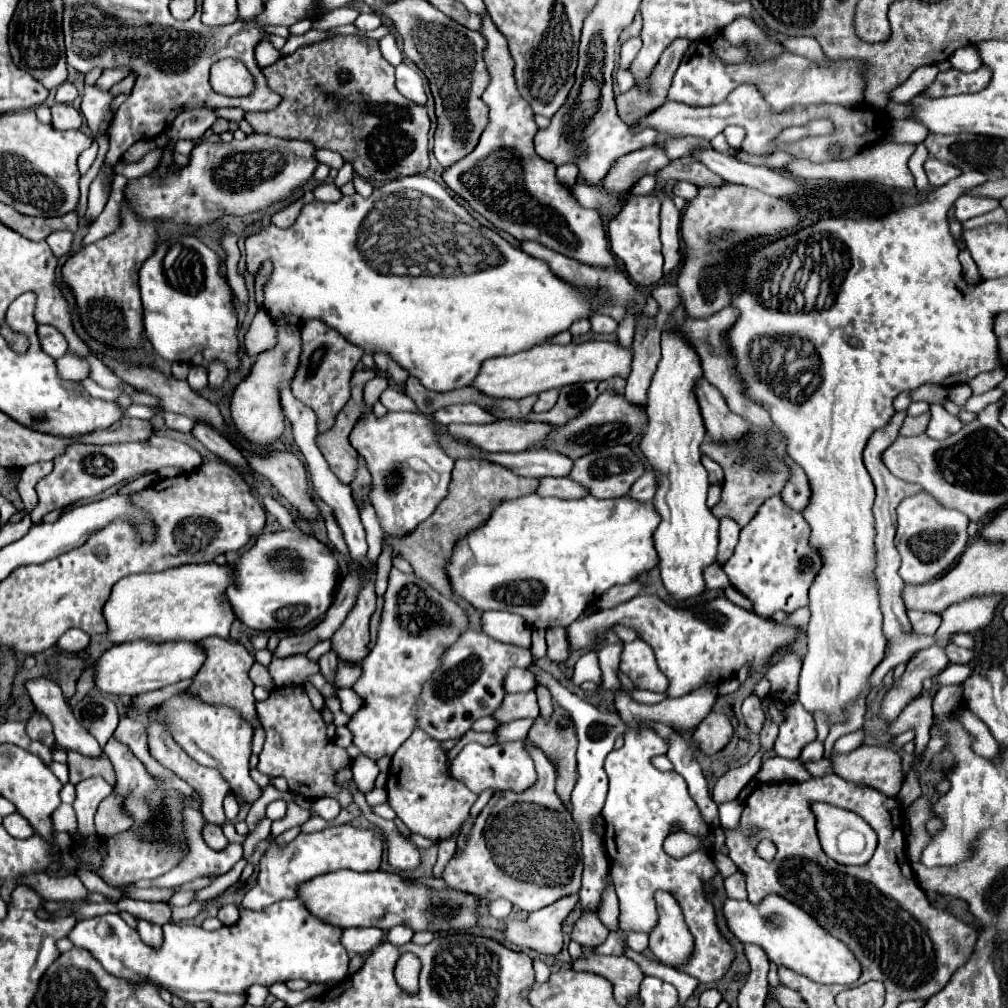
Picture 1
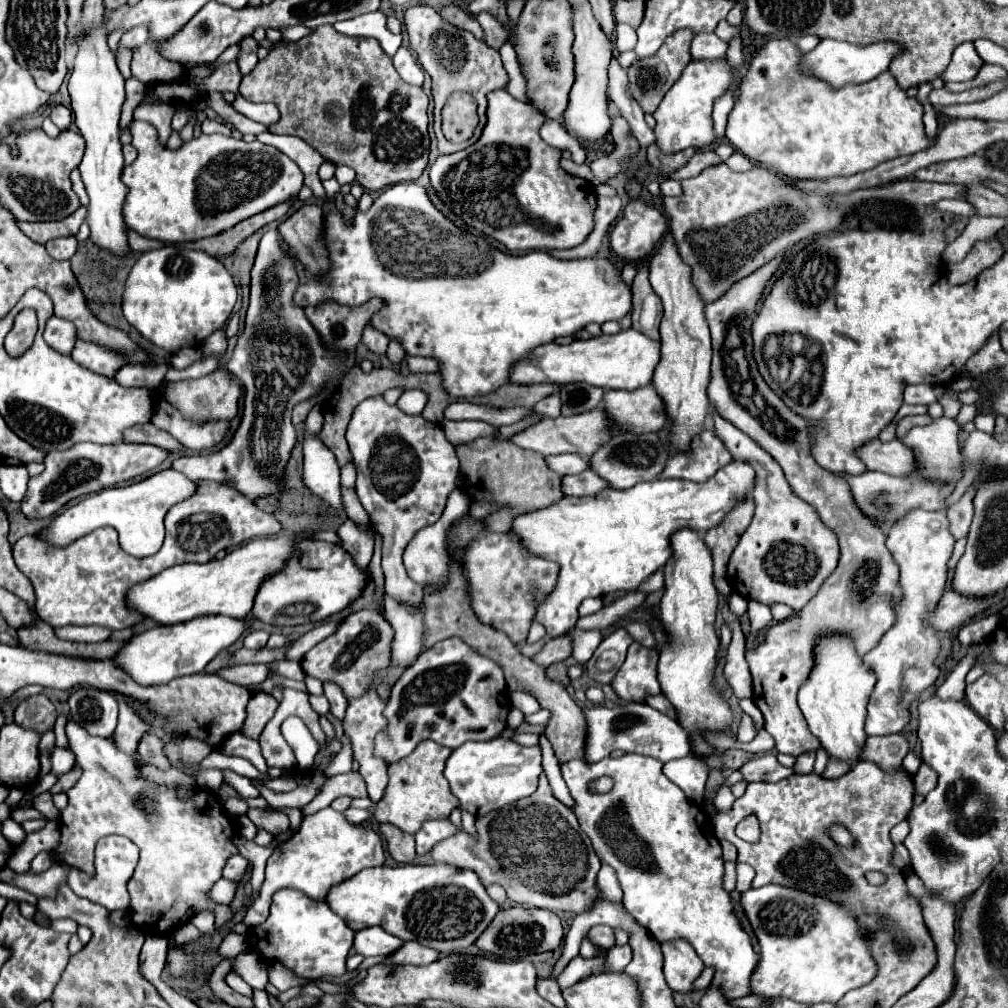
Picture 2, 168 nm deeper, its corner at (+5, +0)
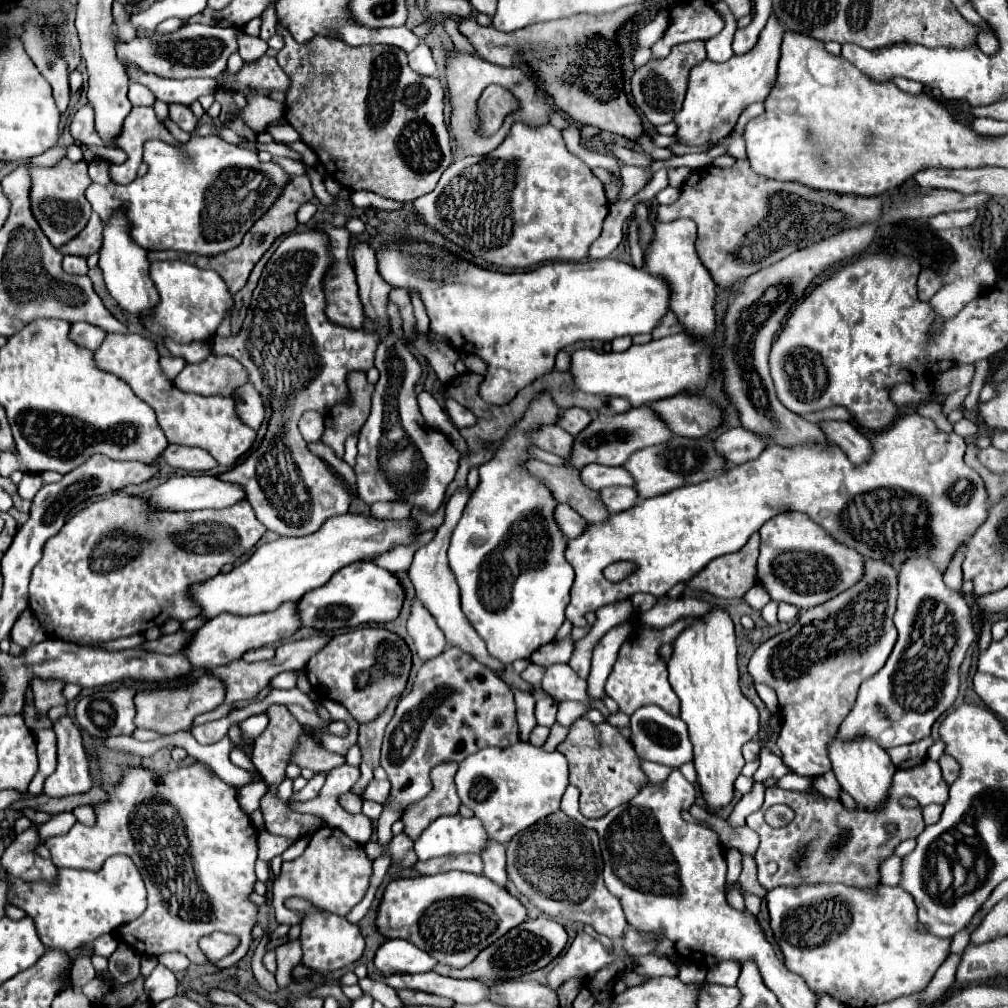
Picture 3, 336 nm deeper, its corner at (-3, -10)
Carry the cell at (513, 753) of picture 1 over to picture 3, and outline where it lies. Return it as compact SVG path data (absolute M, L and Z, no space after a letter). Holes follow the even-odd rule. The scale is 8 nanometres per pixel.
M529 742L509 748L483 748L467 756L455 774L461 802L483 822L489 838L507 844L517 832L559 810L559 800L569 786L567 760L561 752L545 752Z

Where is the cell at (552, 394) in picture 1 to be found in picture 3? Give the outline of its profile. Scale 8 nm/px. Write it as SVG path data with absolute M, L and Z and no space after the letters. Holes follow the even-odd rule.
M567 408L559 414L557 426L561 426L569 434L579 434L591 422L591 414L583 408Z

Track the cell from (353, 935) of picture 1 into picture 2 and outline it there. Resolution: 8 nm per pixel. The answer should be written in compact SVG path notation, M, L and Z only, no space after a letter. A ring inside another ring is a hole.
M371 926L371 928L359 930L355 934L353 948L363 956L389 956L389 954L397 952L403 944L405 944L403 940L385 932L383 928Z

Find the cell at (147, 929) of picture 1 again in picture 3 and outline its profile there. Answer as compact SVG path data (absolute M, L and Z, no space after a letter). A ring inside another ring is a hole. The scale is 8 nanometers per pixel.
M157 964L155 970L147 976L145 980L145 990L149 994L149 998L157 1004L165 998L173 998L175 992L177 992L177 978L175 974L165 968L163 964Z

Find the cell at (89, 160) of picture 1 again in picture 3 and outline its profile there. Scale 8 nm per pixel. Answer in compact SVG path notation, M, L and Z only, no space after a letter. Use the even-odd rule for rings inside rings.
M193 136L183 146L173 146L163 140L147 140L143 154L145 164L149 164L145 176L115 188L91 184L85 196L101 220L109 218L113 208L125 206L125 214L133 224L131 236L145 250L181 250L203 256L227 252L237 246L249 228L277 202L283 188L291 180L291 176L277 162L261 162L255 150L229 144L217 136Z

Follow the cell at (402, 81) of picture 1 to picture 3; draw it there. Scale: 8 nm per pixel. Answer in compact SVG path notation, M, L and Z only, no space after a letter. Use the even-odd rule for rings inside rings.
M423 42L409 54L409 66L413 72L417 72L419 76L435 76L435 60L431 56L429 46L425 46Z

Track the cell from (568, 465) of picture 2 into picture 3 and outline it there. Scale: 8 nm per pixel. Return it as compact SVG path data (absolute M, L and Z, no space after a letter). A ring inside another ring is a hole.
M587 464L579 470L581 482L591 490L601 490L607 486L633 486L633 478L627 476L623 468L611 468L611 466L599 466L599 464Z

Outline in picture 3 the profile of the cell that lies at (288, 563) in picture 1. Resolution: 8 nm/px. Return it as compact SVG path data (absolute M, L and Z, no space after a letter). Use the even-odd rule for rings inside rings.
M353 562L343 570L337 570L331 580L307 594L297 602L297 616L303 628L319 632L333 632L339 628L355 628L369 622L387 622L397 618L403 604L403 588L399 580L385 568L373 562Z

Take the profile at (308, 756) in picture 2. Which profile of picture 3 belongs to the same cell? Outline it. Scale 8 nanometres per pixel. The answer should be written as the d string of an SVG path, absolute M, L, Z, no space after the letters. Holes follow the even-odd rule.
M319 772L319 774L315 774L315 776L307 782L307 786L305 786L303 790L295 792L295 794L291 796L291 800L299 800L299 802L311 800L311 798L315 798L315 796L319 794L319 790L321 790L321 786L323 786L323 784L325 784L325 774L323 774L323 772Z

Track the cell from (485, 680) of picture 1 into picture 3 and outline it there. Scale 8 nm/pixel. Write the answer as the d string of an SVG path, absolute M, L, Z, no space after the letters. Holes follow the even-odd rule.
M453 646L439 654L437 658L427 660L417 672L411 692L405 698L401 698L393 720L385 728L385 738L381 746L381 768L387 772L387 778L391 782L393 802L401 808L407 808L409 804L421 800L431 790L429 780L431 766L445 760L461 762L481 748L487 746L505 748L515 742L519 742L519 728L515 718L513 690L501 678L497 678L487 666L477 662L471 654L461 652L457 646Z

